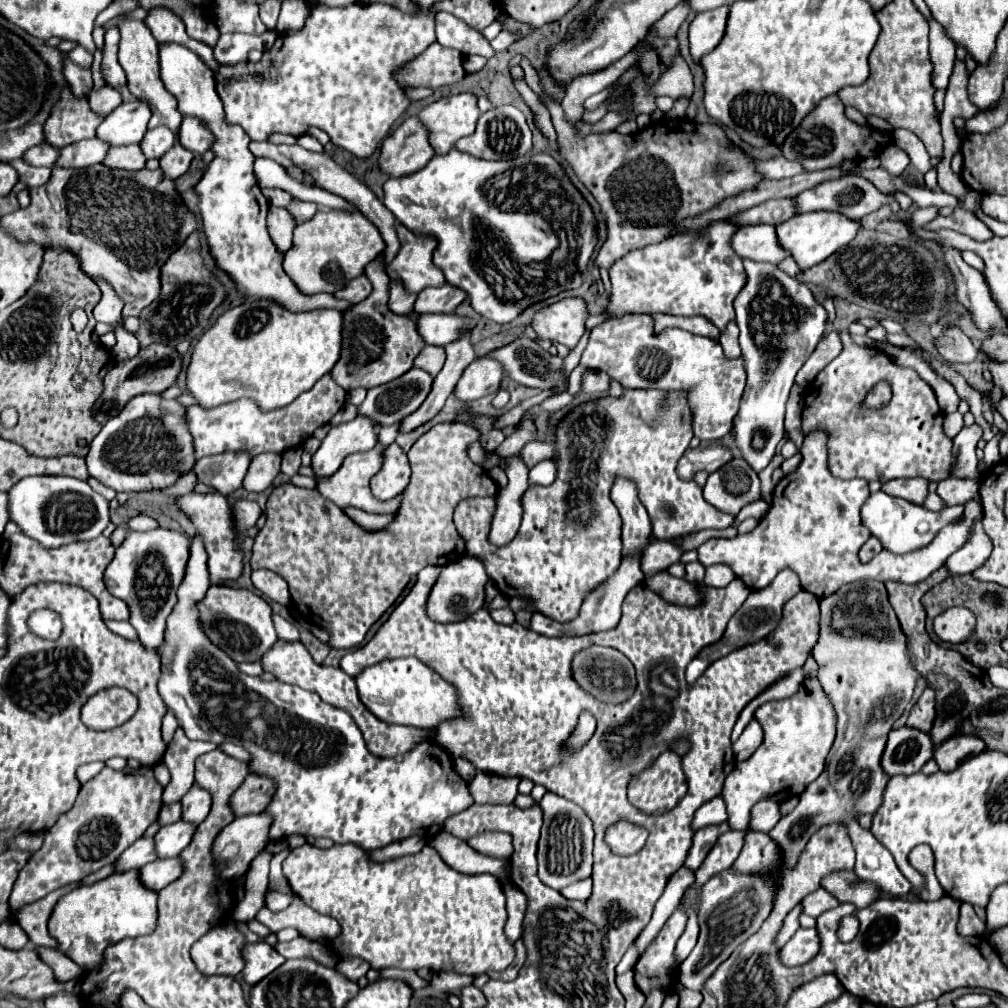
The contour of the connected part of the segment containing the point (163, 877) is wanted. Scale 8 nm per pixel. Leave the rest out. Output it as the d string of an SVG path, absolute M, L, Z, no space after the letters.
M164 858L164 860L154 860L140 868L140 878L146 888L160 892L174 880L178 880L184 874L184 866L180 858Z

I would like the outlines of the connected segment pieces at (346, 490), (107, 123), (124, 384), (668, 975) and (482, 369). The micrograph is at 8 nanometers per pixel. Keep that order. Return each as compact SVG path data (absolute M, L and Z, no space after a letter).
M378 444L376 448L368 450L368 452L358 452L358 454L352 454L348 456L348 460L344 460L344 464L340 466L340 470L330 476L330 478L324 478L320 480L318 484L318 492L328 498L330 502L334 502L338 508L346 508L346 506L354 506L354 508L360 508L364 512L378 512L378 514L386 514L386 512L394 512L400 506L402 500L402 494L394 497L391 500L380 502L372 496L370 492L370 478L380 472L382 468L382 462L384 462L384 450L386 446Z
M142 100L120 104L112 114L104 118L96 134L110 146L124 146L140 142L146 134L146 124L150 120L150 108Z
M150 344L148 348L142 348L136 358L116 362L114 368L106 374L104 392L92 408L94 418L100 424L106 424L112 416L118 416L120 408L124 408L124 404L128 404L128 400L132 400L134 396L140 396L146 392L162 394L166 388L170 388L176 382L180 370L182 370L182 356L176 352L174 346L168 346L168 344Z
M682 910L673 915L660 930L658 938L646 950L646 954L634 966L634 978L642 992L652 988L662 988L664 992L672 990L674 982L674 946L686 928L687 916Z
M482 356L476 358L462 374L462 378L458 380L454 394L464 400L464 402L472 402L478 400L482 396L494 394L500 388L504 376L504 368L498 360Z

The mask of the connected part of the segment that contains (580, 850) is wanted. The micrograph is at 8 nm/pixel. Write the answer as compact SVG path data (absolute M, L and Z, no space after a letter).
M552 792L544 794L544 798L540 800L540 808L544 814L544 824L538 840L538 876L546 886L560 890L564 898L584 902L592 894L592 880L588 878L592 874L592 840L594 840L592 820L580 806Z

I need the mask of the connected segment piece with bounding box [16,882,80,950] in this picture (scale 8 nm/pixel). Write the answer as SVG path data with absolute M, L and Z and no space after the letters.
M74 882L56 890L56 892L50 892L48 896L40 898L38 902L32 902L28 906L22 908L20 916L16 918L16 922L22 926L22 930L28 934L32 946L40 946L40 948L52 948L52 950L58 950L58 942L48 934L48 918L52 914L52 908L56 906L56 902L72 892L72 890L79 887L80 882Z

